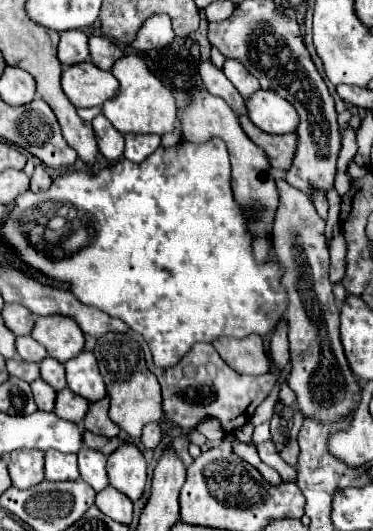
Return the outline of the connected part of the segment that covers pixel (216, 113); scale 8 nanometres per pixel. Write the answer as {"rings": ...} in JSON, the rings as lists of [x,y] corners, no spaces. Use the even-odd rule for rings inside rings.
{"rings":[[[199,90],[193,94],[191,104],[181,112],[181,128],[183,136],[187,142],[193,144],[205,144],[213,138],[221,138],[227,144],[229,156],[231,156],[231,180],[233,180],[233,194],[247,216],[247,230],[253,238],[253,256],[255,262],[263,264],[271,260],[271,228],[273,228],[273,218],[277,210],[277,186],[273,172],[269,170],[269,160],[263,150],[259,150],[241,130],[239,120],[235,112],[227,106],[223,98],[211,96],[205,90]]]}

